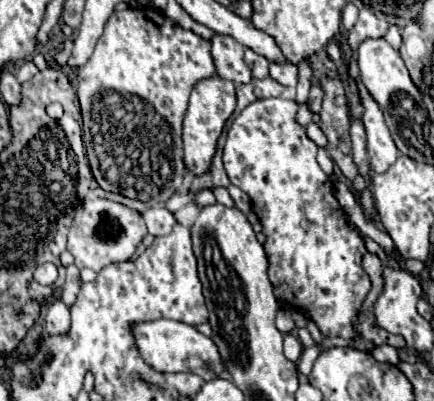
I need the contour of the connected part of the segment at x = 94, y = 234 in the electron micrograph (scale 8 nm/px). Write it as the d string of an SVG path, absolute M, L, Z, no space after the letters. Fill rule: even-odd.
M84 199L82 205L76 209L70 233L68 233L68 251L74 255L74 265L78 269L92 269L100 271L110 263L120 263L128 261L142 237L146 235L146 225L140 215L140 211L130 209L122 203L114 203L108 199Z

